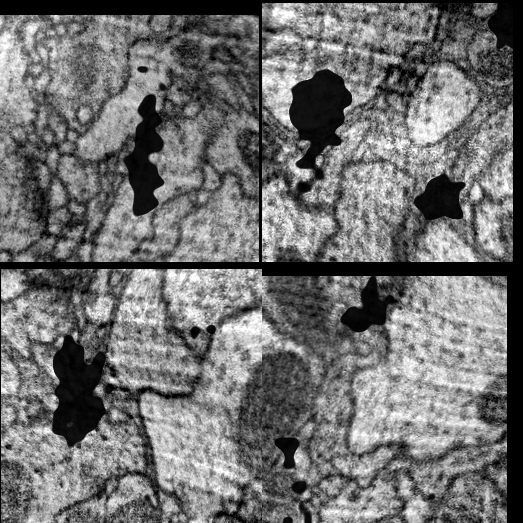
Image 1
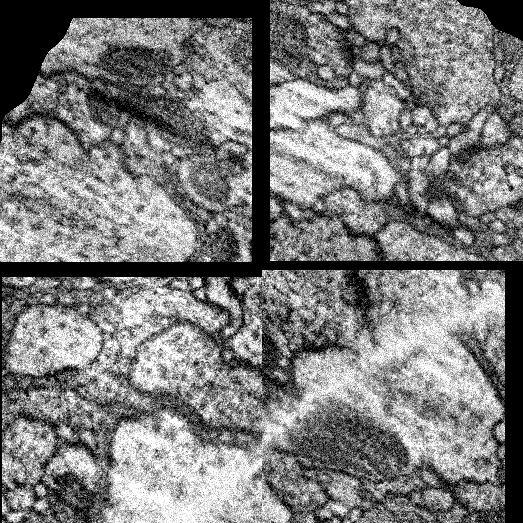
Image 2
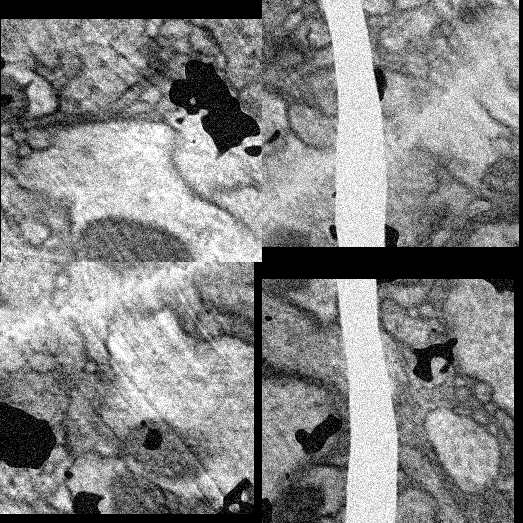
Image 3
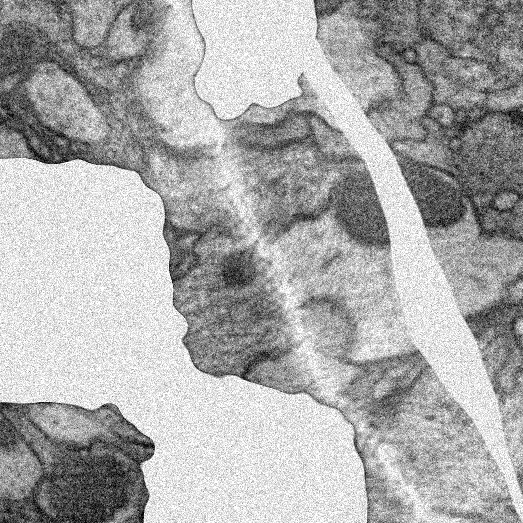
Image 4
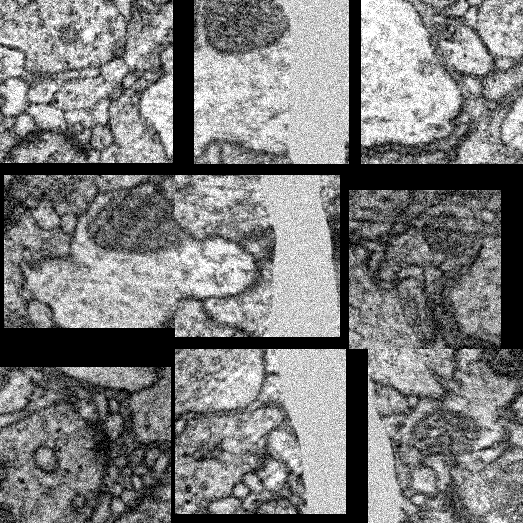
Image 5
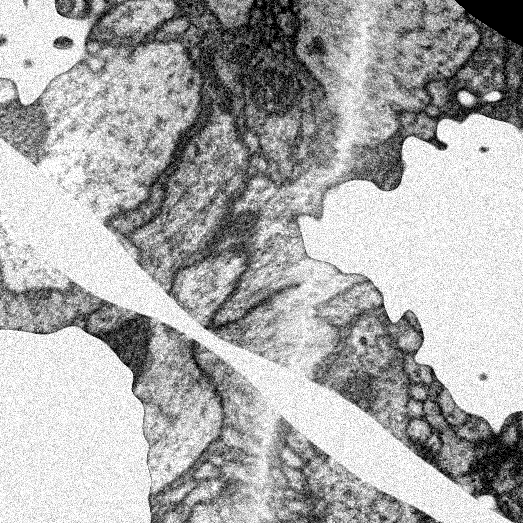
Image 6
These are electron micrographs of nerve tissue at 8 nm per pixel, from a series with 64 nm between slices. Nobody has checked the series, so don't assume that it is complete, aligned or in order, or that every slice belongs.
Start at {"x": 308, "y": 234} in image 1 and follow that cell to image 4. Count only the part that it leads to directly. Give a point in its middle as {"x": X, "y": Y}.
{"x": 203, "y": 333}

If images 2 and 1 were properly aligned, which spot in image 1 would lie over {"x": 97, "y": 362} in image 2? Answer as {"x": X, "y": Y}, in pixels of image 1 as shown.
{"x": 421, "y": 149}

